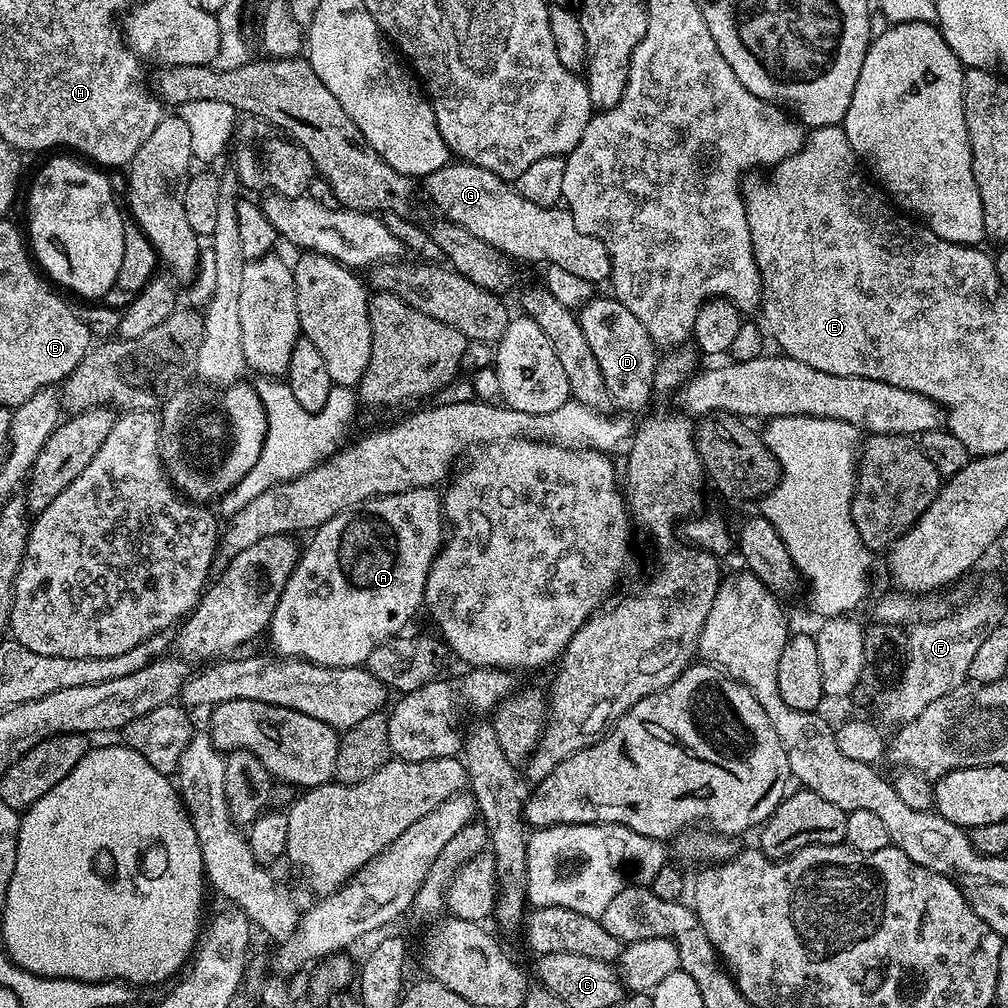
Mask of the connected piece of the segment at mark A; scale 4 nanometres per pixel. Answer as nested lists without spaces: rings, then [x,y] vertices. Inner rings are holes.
[[[435,487],[415,488],[389,496],[377,496],[375,500],[368,500],[364,504],[357,504],[354,508],[347,508],[344,512],[334,514],[334,518],[327,520],[320,528],[311,533],[308,545],[303,545],[300,560],[296,569],[290,574],[282,594],[278,598],[278,606],[274,606],[272,620],[268,623],[266,636],[272,639],[271,651],[280,658],[294,660],[309,660],[318,666],[330,666],[331,668],[359,668],[367,665],[370,658],[370,650],[382,642],[386,642],[392,636],[399,636],[404,628],[412,620],[416,611],[421,611],[424,604],[424,591],[426,590],[426,578],[430,574],[432,564],[446,539],[446,521],[442,507],[442,496]]]

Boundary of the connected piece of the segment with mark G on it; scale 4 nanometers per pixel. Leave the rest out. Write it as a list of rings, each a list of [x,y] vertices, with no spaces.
[[[450,162],[423,177],[422,192],[432,196],[441,217],[453,220],[470,230],[474,238],[482,238],[490,247],[498,249],[513,261],[541,260],[541,265],[557,264],[584,278],[593,286],[612,275],[610,254],[598,238],[582,234],[574,226],[574,218],[563,207],[537,206],[522,198],[515,183],[503,180],[498,174],[477,164]]]

